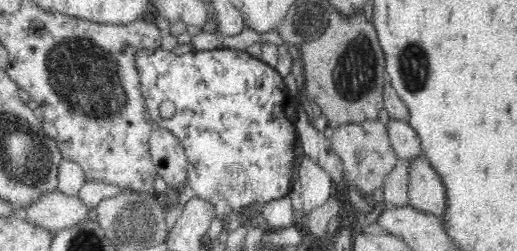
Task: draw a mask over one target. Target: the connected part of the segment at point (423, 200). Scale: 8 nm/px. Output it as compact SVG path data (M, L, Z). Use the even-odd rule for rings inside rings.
M425 155L409 160L408 180L410 205L428 214L443 215L447 207L447 192L441 176L433 170Z

